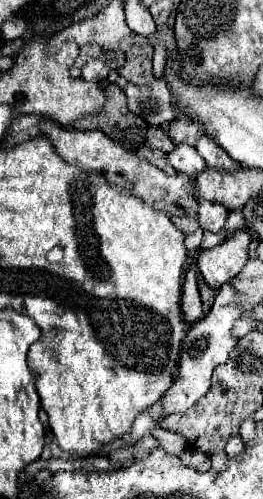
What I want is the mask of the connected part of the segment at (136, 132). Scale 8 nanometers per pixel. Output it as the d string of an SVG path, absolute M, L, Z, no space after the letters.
M108 85L104 89L106 103L100 111L84 115L72 127L74 129L98 129L104 131L110 139L120 143L128 151L136 151L144 145L148 125L132 115L126 107L126 95L118 85Z

